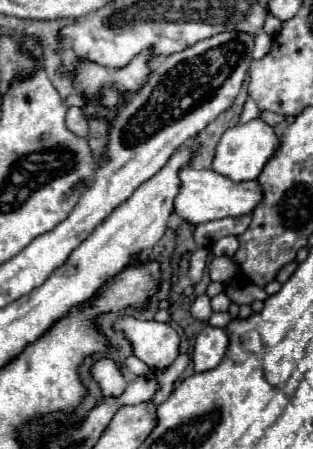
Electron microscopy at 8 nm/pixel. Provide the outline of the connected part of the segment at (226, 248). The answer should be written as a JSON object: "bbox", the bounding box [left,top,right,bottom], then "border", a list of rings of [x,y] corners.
{"bbox":[209,235,239,257],"border":[[[229,235],[229,237],[223,237],[223,239],[219,239],[217,243],[213,243],[211,249],[209,249],[209,253],[211,253],[213,257],[221,257],[221,255],[231,257],[231,255],[237,251],[237,247],[239,247],[237,237]]]}

